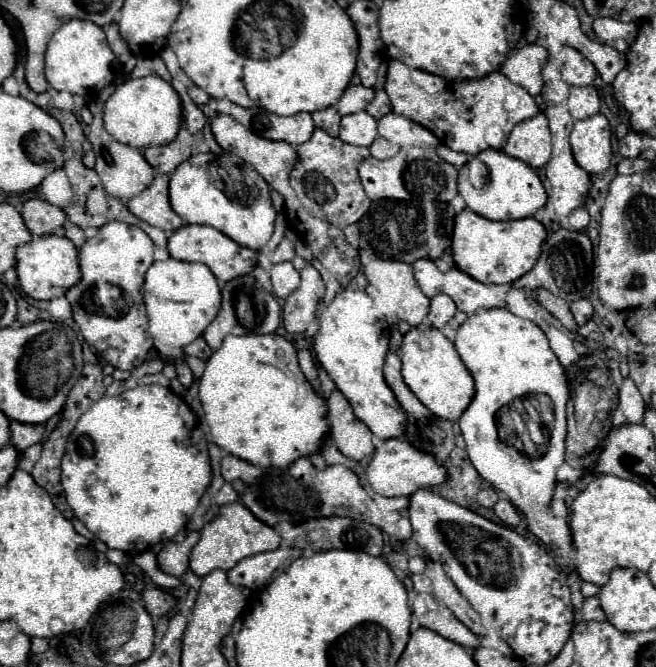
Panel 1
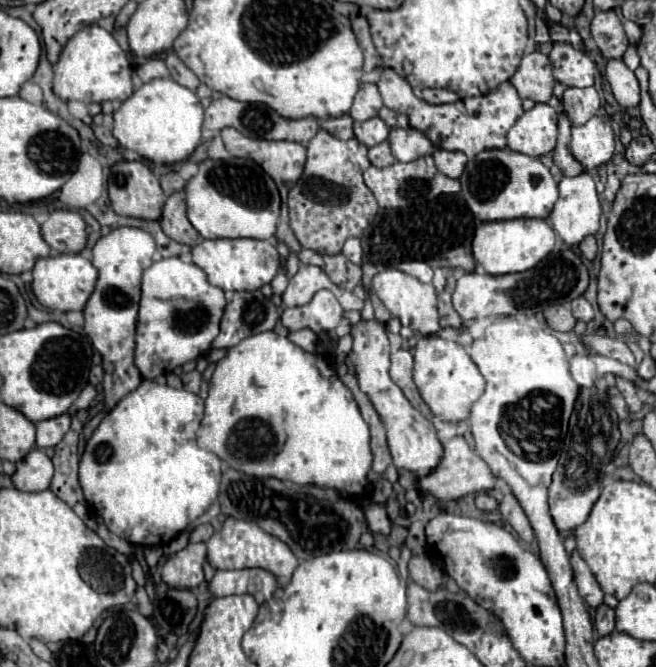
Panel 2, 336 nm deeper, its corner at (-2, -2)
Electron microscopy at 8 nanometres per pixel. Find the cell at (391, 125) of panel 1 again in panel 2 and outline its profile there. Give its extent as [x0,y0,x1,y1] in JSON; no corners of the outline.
[387,128,435,162]

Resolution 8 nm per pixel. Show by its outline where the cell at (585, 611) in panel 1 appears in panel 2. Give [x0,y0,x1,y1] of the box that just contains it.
[595,604,615,636]

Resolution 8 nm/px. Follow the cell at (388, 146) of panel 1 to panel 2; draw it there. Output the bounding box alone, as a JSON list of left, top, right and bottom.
[369,142,395,168]

